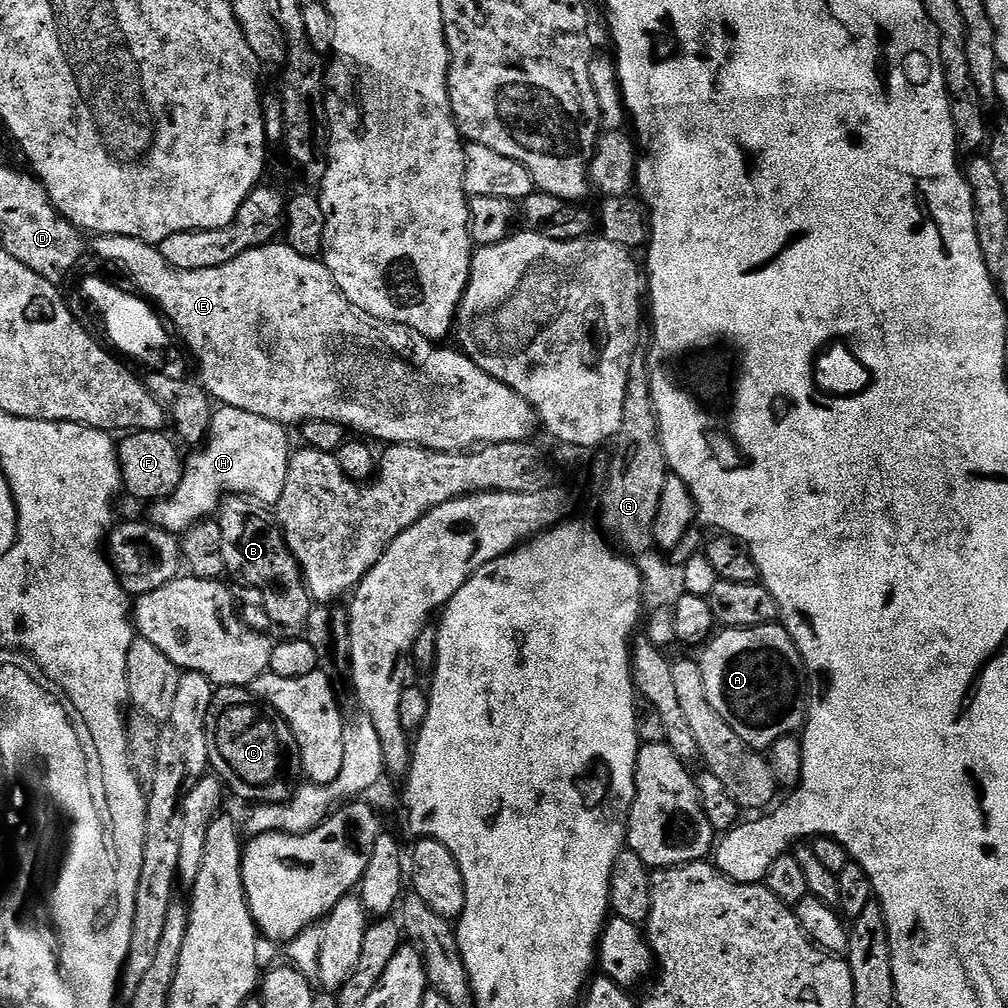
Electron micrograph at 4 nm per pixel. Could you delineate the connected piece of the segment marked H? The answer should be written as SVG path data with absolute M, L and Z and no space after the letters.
M217 407L212 414L208 427L208 435L203 444L195 449L192 457L183 461L184 473L181 482L172 496L153 503L151 523L166 532L183 534L198 521L207 520L217 515L221 500L229 494L250 494L251 499L265 505L275 506L282 498L282 490L286 486L288 473L288 436L285 425L276 424L266 418L258 418L258 414L250 414L237 408Z

